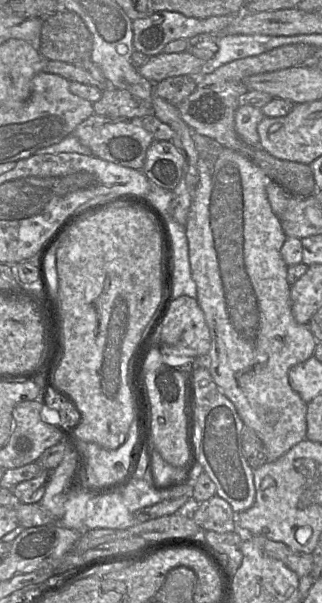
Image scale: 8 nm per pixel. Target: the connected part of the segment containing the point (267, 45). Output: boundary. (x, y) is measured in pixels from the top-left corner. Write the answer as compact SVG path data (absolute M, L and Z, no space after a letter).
M223 35L218 36L218 51L209 63L215 69L234 60L257 56L272 49L291 45L292 39L269 35Z

